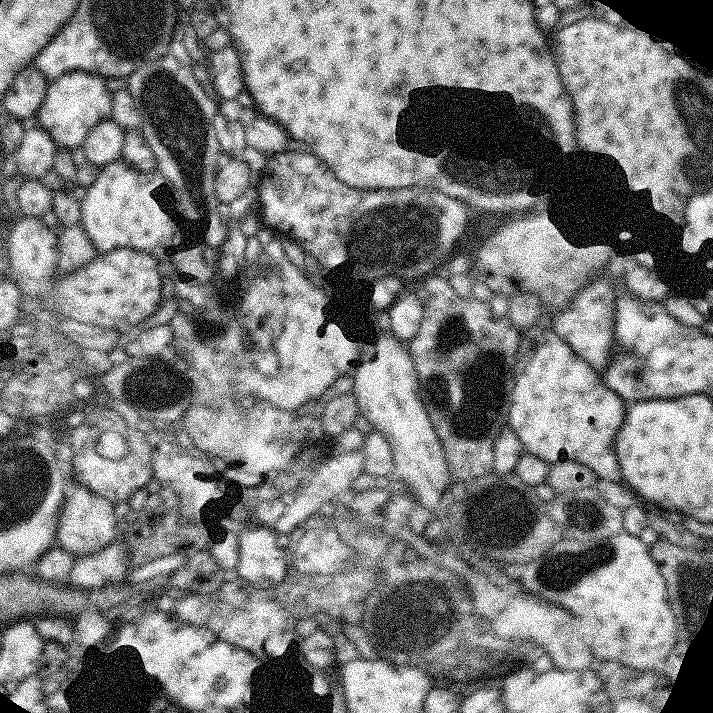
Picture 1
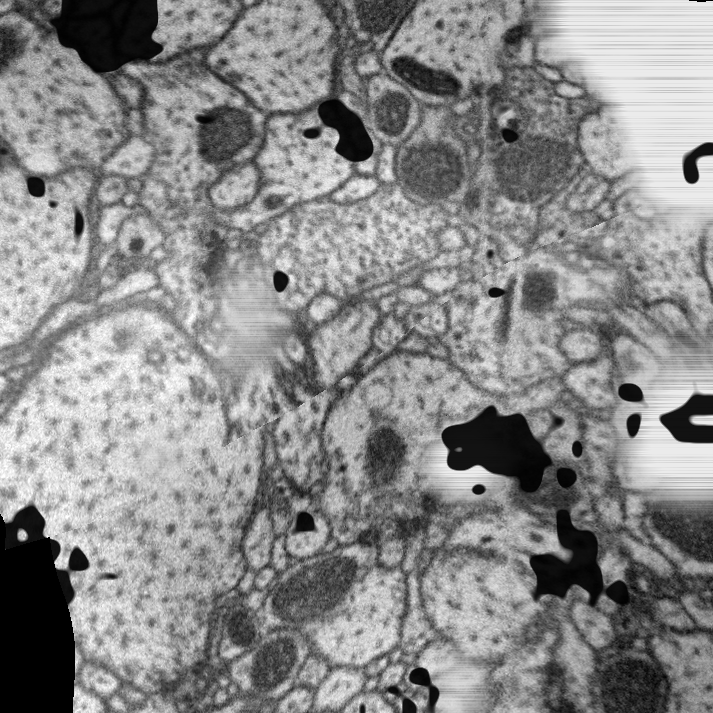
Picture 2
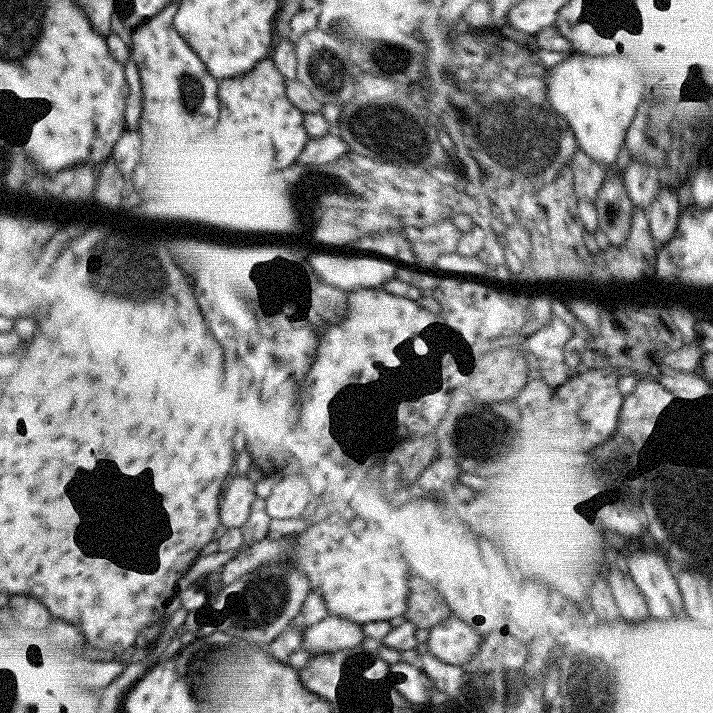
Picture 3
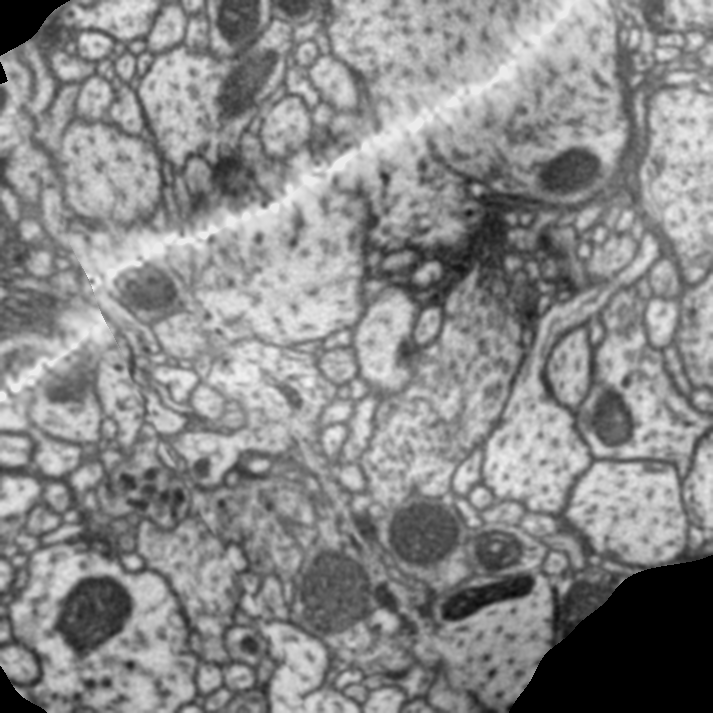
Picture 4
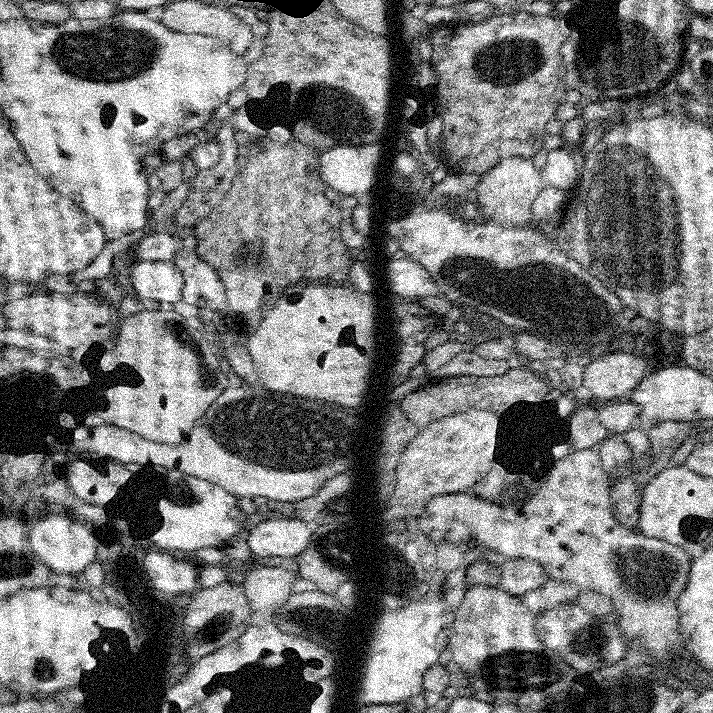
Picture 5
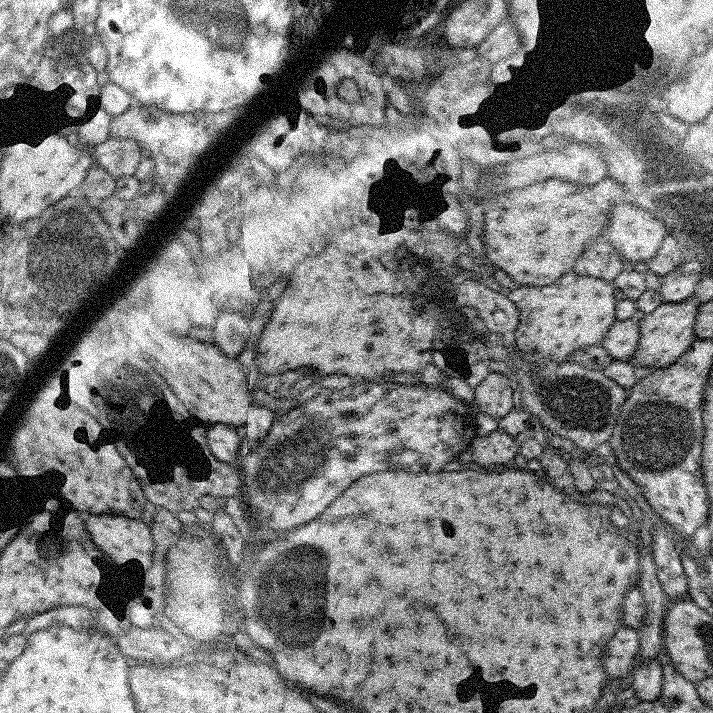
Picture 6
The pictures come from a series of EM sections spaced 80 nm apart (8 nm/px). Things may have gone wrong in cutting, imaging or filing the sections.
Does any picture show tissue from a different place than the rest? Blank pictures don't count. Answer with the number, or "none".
5

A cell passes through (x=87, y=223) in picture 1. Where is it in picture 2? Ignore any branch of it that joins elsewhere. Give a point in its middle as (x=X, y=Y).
(x=356, y=613)

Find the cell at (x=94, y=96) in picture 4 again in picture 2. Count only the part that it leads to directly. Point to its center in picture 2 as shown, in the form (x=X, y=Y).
(x=438, y=658)

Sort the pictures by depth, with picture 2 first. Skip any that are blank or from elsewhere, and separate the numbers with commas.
2, 4, 3, 6, 1

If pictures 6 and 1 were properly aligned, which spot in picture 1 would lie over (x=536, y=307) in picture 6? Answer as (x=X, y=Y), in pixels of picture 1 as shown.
(x=151, y=229)

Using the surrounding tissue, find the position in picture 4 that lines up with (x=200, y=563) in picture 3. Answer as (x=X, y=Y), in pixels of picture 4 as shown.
(x=318, y=16)

